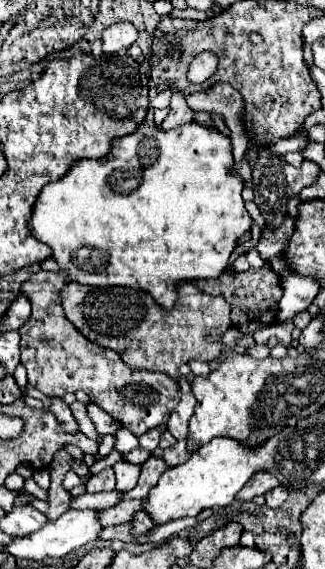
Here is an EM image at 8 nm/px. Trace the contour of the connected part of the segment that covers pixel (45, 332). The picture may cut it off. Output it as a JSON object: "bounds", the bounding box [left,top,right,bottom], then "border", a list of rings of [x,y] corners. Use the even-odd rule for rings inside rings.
{"bounds":[19,270,179,436],"border":[[[39,270],[21,286],[21,292],[33,304],[31,318],[19,328],[21,362],[27,368],[29,384],[47,396],[63,396],[67,392],[83,390],[89,396],[89,402],[103,408],[135,436],[165,424],[179,402],[179,384],[163,372],[131,370],[127,364],[123,364],[117,352],[101,348],[79,334],[77,328],[65,318],[61,308],[59,290],[65,286],[65,282],[67,280],[61,272]]]}

